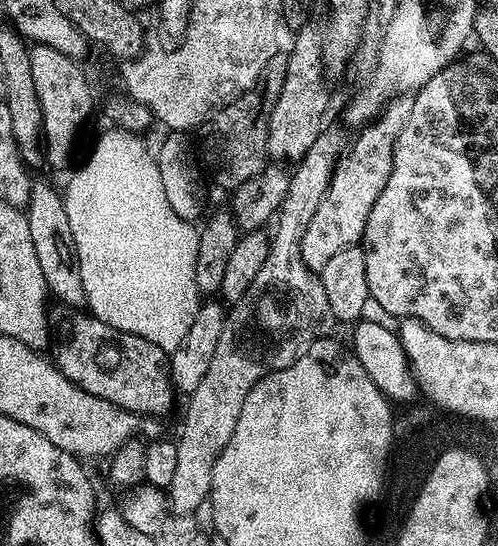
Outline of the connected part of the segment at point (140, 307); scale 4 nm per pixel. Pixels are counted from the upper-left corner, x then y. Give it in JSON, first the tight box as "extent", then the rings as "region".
{"extent":[62,129,201,352],"region":[[[112,129],[96,140],[91,155],[68,180],[67,190],[62,195],[72,228],[86,305],[99,306],[97,317],[102,322],[145,336],[145,340],[153,340],[153,344],[170,352],[177,349],[181,340],[185,340],[185,332],[189,332],[189,324],[193,324],[193,316],[197,316],[197,308],[201,305],[197,288],[199,231],[169,208],[156,155],[147,151],[143,138],[133,131]]]}

